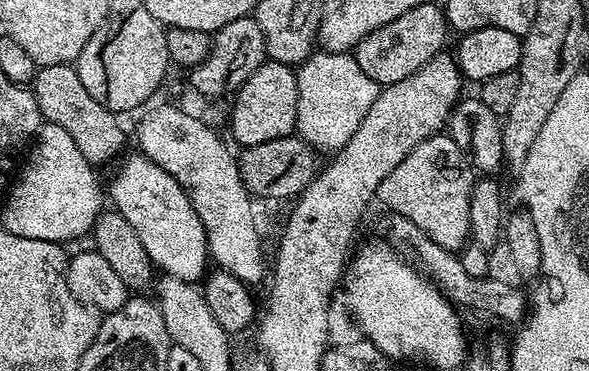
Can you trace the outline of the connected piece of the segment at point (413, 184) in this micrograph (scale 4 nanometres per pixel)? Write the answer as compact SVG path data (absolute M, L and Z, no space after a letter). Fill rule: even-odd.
M439 134L420 142L384 182L380 182L377 203L382 203L395 217L415 223L437 246L460 253L471 239L468 202L476 179L467 153L448 134Z

